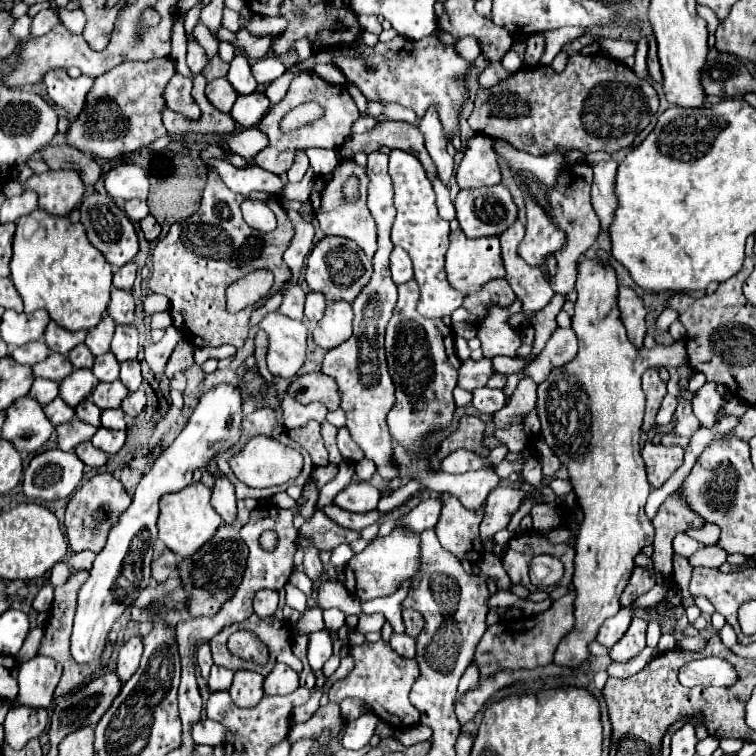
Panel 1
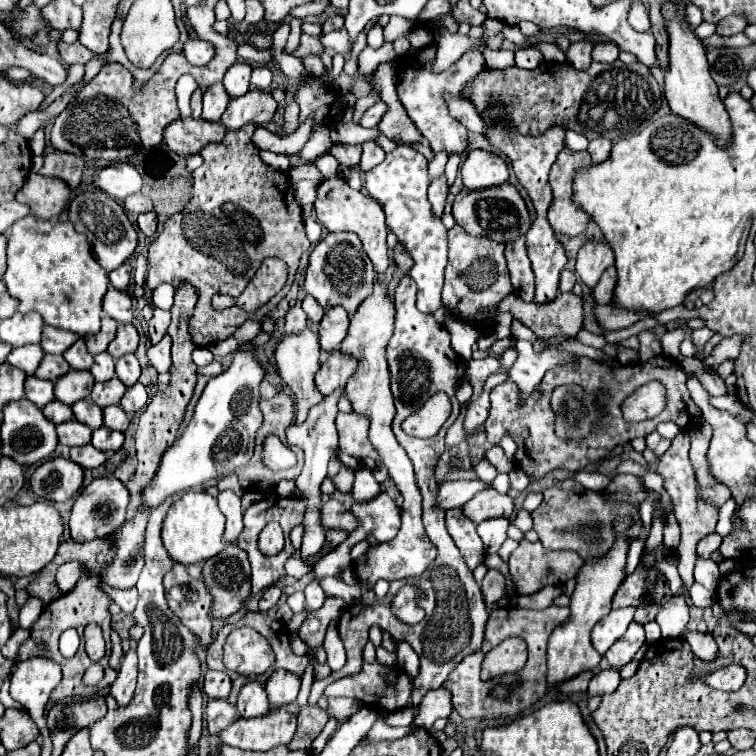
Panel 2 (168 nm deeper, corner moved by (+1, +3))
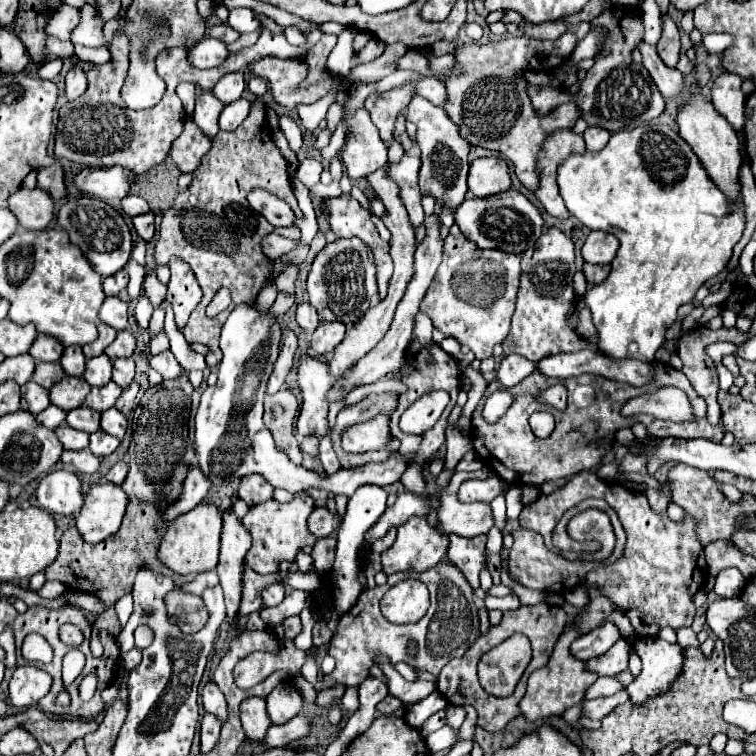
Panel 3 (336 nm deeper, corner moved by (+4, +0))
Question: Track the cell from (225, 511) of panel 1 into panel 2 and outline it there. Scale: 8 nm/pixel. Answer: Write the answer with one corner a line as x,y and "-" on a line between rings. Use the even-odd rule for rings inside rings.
224,490
224,492
218,494
218,506
220,506
222,514
226,516
224,540
228,544
236,544
238,542
238,536
240,536
240,530
244,530
240,498
232,490

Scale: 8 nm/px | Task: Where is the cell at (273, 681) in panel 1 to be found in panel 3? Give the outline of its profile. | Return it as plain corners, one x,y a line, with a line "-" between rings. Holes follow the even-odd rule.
291,683
277,685
267,695
265,701
267,701
267,713
269,713
269,717
271,717
271,721
275,725
281,725
281,723
289,721
303,707
303,699
301,699
301,695
297,693
297,689

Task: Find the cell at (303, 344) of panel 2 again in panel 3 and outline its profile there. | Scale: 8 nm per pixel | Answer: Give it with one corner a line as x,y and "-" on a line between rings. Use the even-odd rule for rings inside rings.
305,355
297,367
297,383
303,395
301,413
297,419
297,433
301,437
315,435
319,439
327,433
327,401
325,393
333,387
337,377
329,377
327,365
315,355

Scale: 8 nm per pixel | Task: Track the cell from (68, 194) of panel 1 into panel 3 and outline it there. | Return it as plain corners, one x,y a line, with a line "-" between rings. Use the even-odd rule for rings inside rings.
21,187
17,193
9,197
9,209
15,213
21,227
39,231
51,223
55,201
47,191
39,187

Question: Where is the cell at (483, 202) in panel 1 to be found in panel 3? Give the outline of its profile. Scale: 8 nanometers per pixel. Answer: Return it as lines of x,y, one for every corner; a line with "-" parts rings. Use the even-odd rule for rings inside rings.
507,189
501,195
485,199
465,199
455,209
455,223
461,233
479,249
501,249
505,253
523,253
543,231
543,219
537,207
517,189

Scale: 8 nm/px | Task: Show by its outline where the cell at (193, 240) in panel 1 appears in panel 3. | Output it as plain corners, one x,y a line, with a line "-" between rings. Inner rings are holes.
253,99
253,109
249,119
241,123
239,129
227,133
219,131
213,137
213,147
203,155
201,165
193,173
193,183
181,191
175,199
171,211
165,211
163,223
159,227
159,239
155,243
155,263
167,265
171,257
179,257
189,263
201,289
203,301
191,313
183,335
189,343
205,343
211,349
207,355
207,365
215,367
221,361
219,331
225,319
237,305
253,301
259,291
273,279
277,279
287,265
301,265
309,253
309,247
299,245
297,249
285,253
277,261
271,261
261,251
261,239
269,233
279,233
287,239
299,239
299,229
295,225
279,229
273,227
263,215
257,215
247,203
247,193
251,189
265,189
291,205
295,217
301,217
297,199
291,189
291,179
287,173
287,161
275,147
271,139
271,129
265,121
265,103
-
219,287
231,289
231,304
215,319
205,315
207,303
213,299

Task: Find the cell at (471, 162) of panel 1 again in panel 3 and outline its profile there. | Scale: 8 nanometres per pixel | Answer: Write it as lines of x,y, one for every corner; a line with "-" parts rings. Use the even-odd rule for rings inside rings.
481,157
469,167
469,191
475,197
491,197
511,187
507,163
501,157

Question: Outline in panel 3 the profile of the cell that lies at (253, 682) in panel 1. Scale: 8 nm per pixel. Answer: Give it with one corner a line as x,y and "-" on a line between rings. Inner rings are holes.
247,697
241,703
241,723
243,723
243,731
249,739
261,741
261,737
265,735
265,729
271,725
271,719
265,711
265,699

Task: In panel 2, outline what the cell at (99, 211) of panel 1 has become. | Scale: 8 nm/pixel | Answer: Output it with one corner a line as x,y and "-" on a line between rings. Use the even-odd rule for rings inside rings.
100,190
80,192
78,196
74,196
74,200
68,206
68,220
74,224
74,228
78,232
86,234
98,264
106,272
112,272
116,266
122,266
134,254
134,248
138,244
136,230
130,224
128,216
124,214
124,208
108,194
104,194

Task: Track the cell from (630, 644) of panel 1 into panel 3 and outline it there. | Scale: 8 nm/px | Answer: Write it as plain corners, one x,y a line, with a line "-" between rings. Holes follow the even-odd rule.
621,639
617,641
617,645
613,645
613,649
609,649
609,653
589,659
587,667
597,675
617,675
627,669
629,655
631,655
631,645
625,639

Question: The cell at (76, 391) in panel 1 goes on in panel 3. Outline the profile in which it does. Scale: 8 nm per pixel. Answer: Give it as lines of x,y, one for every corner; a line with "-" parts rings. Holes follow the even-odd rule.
67,375
57,385
53,385
53,389
49,389
49,397
53,405
61,407
63,411
71,411
85,401
89,391
91,391
91,385
83,377

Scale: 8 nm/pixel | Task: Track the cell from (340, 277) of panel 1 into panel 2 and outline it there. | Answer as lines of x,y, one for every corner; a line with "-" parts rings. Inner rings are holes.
332,232
324,236
310,254
310,266
306,270
304,288
316,302
328,310
332,306
342,306
348,314
354,314
356,308
372,294
374,286
374,266
364,254
362,242
354,232

